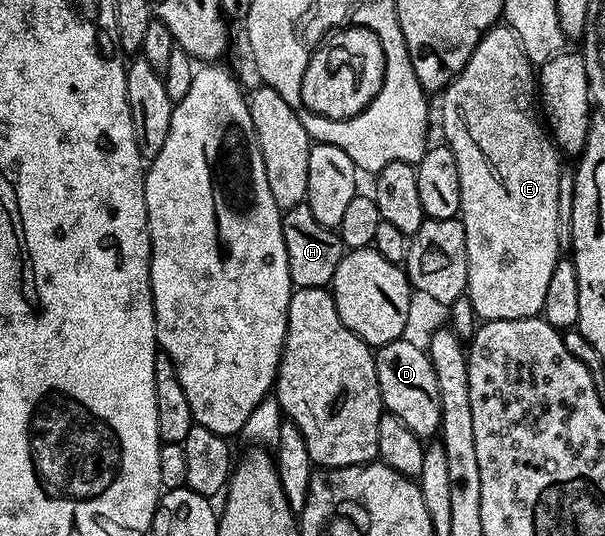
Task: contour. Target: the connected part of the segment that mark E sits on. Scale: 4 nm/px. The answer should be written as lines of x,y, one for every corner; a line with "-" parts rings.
504,23
493,25
474,47
474,55
470,55
466,67
443,90
443,97
440,105
443,140
457,160
461,184
458,216
466,231
468,302
481,322
537,316
544,307
550,275
554,275
554,267
562,257
562,230
558,223
562,157
538,112
538,77
522,51
516,32

